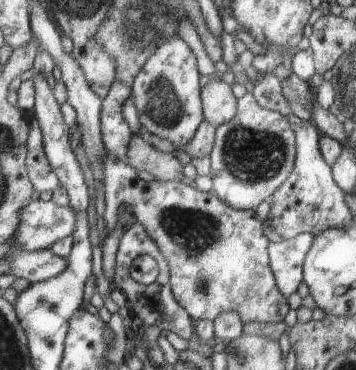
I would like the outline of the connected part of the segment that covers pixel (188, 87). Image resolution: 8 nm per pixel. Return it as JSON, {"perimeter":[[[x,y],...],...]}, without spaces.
{"perimeter":[[[178,35],[168,38],[161,46],[158,46],[132,84],[132,99],[139,113],[141,125],[146,127],[150,134],[157,135],[160,139],[170,142],[176,150],[184,151],[184,146],[193,139],[198,126],[205,120],[203,105],[201,102],[201,87],[196,57],[190,47]]]}

